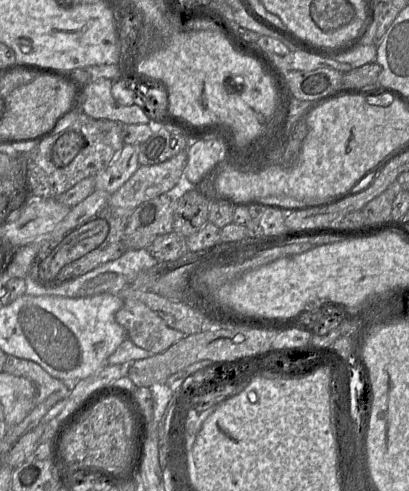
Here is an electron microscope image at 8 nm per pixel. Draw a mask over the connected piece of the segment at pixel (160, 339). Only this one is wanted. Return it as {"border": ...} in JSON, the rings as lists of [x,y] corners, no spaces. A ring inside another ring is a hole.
{"border":[[[125,300],[116,313],[116,321],[136,346],[159,354],[186,337],[170,328],[152,309],[136,300]]]}

